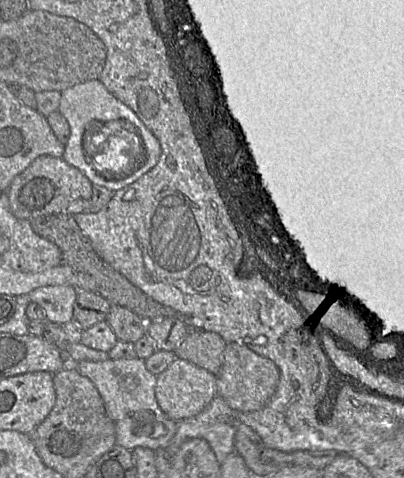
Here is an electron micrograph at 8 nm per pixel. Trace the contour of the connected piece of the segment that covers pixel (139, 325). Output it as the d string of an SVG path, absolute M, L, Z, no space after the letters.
M112 305L106 321L121 342L135 343L146 334L147 321L122 306Z

